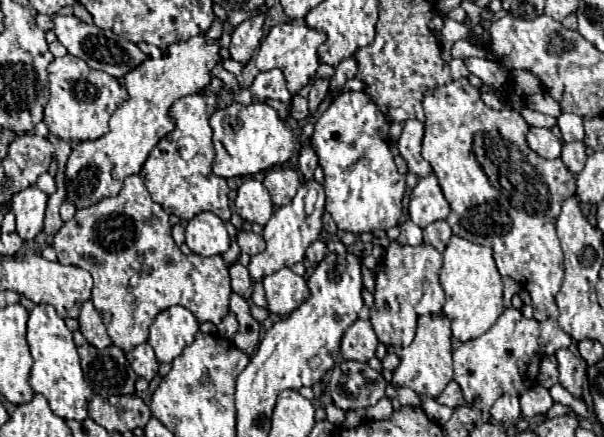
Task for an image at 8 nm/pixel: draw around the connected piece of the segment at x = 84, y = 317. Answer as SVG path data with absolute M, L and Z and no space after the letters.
M86 302L86 304L82 306L78 322L80 322L80 332L84 334L84 338L86 338L92 346L96 346L98 350L104 350L106 346L112 344L112 340L110 340L108 334L106 334L106 328L104 328L104 324L102 324L102 316L96 312L96 308L94 308L92 302Z

